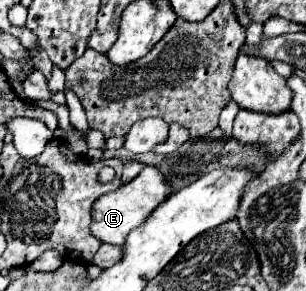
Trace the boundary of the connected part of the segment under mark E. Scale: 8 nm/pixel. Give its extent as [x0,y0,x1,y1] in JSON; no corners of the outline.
[90,166,172,244]

